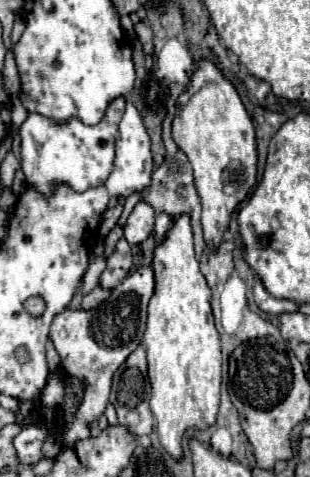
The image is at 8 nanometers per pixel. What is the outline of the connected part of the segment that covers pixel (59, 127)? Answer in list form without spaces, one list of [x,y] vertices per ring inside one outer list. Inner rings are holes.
[[[119,96],[109,104],[105,118],[95,126],[87,126],[77,118],[65,124],[55,124],[41,114],[29,114],[19,128],[21,168],[27,182],[43,194],[49,194],[57,182],[67,182],[69,186],[73,186],[73,190],[79,192],[103,184],[113,170],[113,148],[117,138],[117,124],[123,116],[123,110],[125,98]]]

